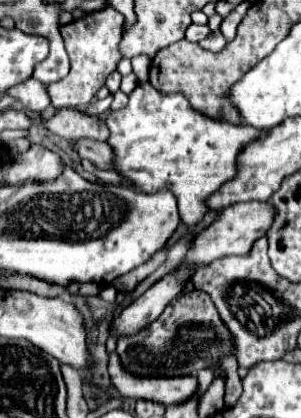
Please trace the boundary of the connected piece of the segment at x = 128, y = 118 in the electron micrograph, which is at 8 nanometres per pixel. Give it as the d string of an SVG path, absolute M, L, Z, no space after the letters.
M139 83L129 95L127 107L119 111L111 111L105 123L111 133L107 143L113 149L113 165L111 165L113 171L117 171L121 177L125 177L133 187L141 189L143 193L157 193L163 187L173 191L179 205L181 221L187 227L193 227L203 219L203 215L207 213L205 199L235 175L235 157L239 149L245 143L253 141L255 137L263 135L263 131L257 131L249 125L235 127L231 123L209 119L193 111L189 107L189 101L181 93L163 95L155 91L149 83Z

